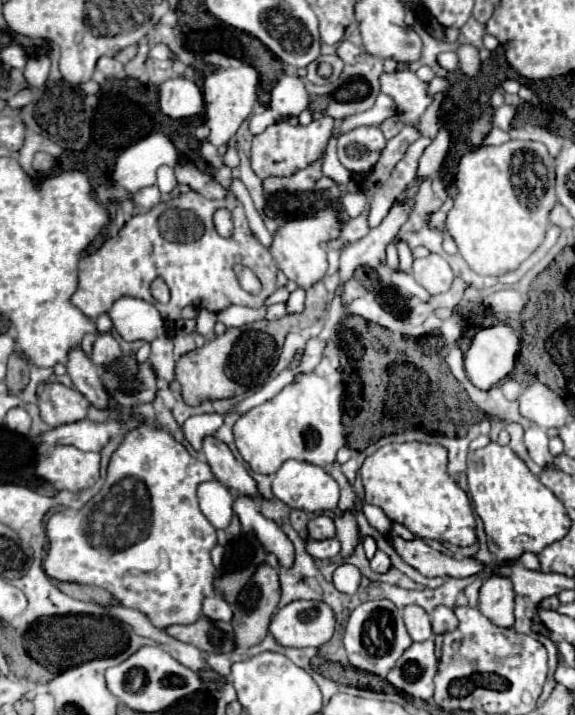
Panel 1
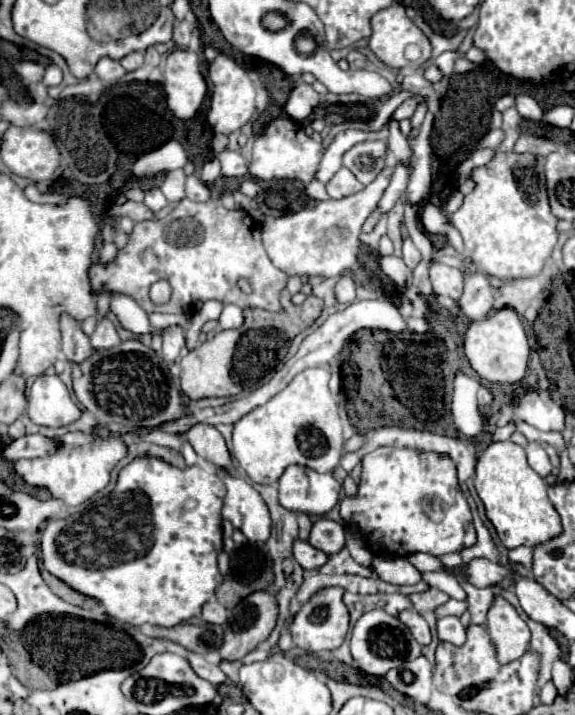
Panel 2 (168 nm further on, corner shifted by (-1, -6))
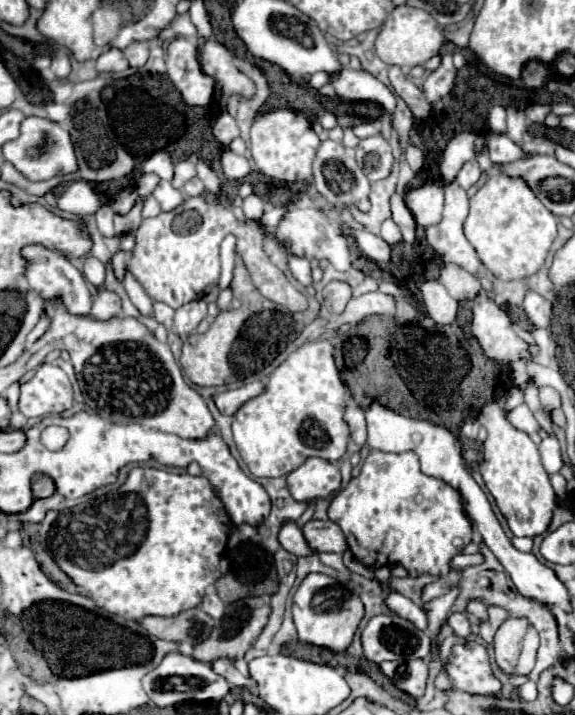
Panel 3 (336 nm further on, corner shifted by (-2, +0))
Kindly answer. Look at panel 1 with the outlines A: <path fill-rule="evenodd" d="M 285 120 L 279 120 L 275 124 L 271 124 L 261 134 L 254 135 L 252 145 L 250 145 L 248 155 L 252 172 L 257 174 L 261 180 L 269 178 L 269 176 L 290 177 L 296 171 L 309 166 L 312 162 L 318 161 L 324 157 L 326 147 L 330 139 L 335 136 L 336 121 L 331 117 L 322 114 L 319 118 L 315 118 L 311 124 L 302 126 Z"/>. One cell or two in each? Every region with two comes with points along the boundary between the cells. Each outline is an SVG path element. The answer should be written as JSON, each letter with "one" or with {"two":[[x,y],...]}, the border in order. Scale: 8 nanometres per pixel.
{"A":"one"}

